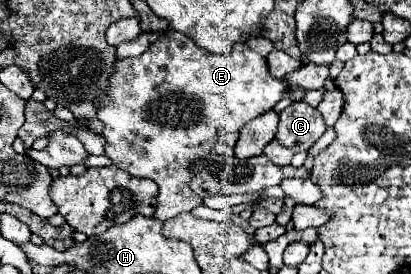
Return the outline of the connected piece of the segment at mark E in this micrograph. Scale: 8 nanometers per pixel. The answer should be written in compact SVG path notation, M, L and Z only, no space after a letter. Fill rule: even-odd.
M169 30L167 36L153 42L141 56L117 60L113 68L115 72L111 76L111 86L107 88L105 98L97 100L97 118L103 122L101 136L105 138L105 156L125 172L157 182L159 196L155 218L161 220L173 218L203 204L203 200L189 188L193 164L211 154L223 134L239 132L249 120L273 110L287 92L285 80L271 76L267 60L253 52L247 44L237 44L233 54L219 56L199 48L189 36L177 30Z

